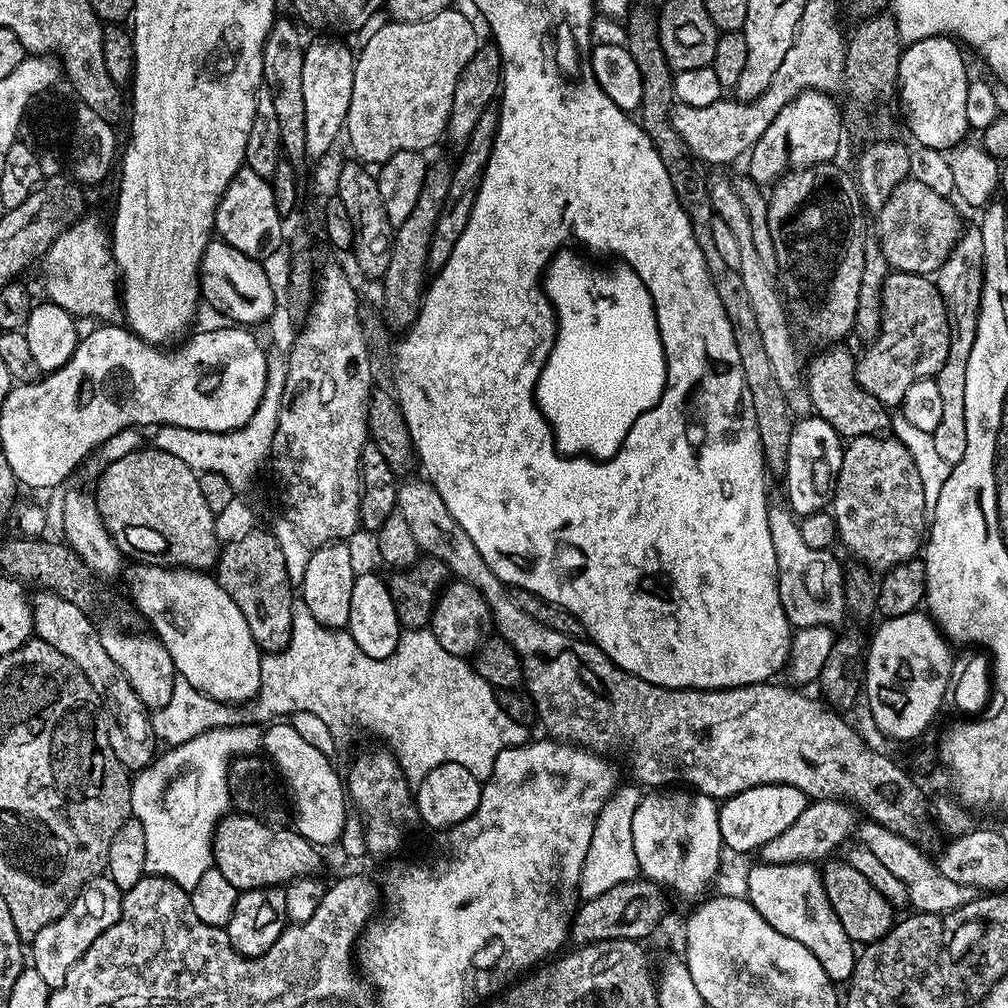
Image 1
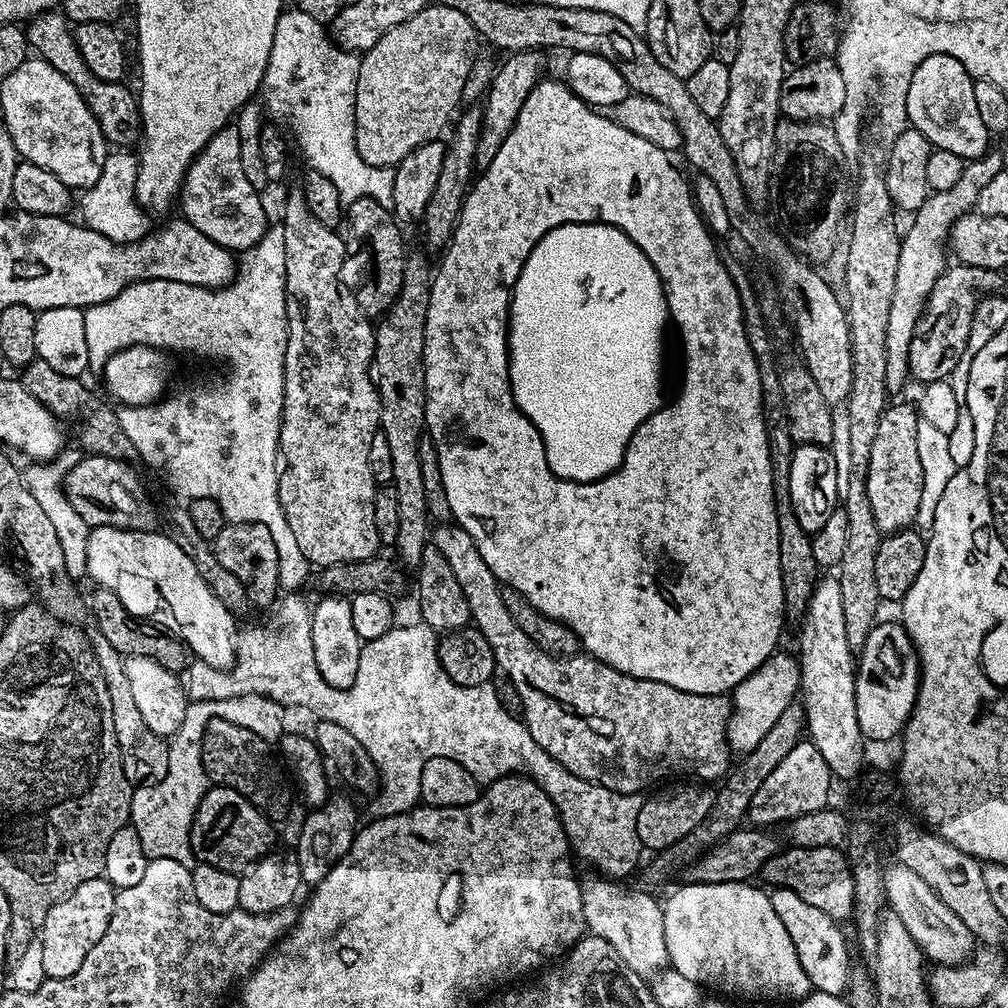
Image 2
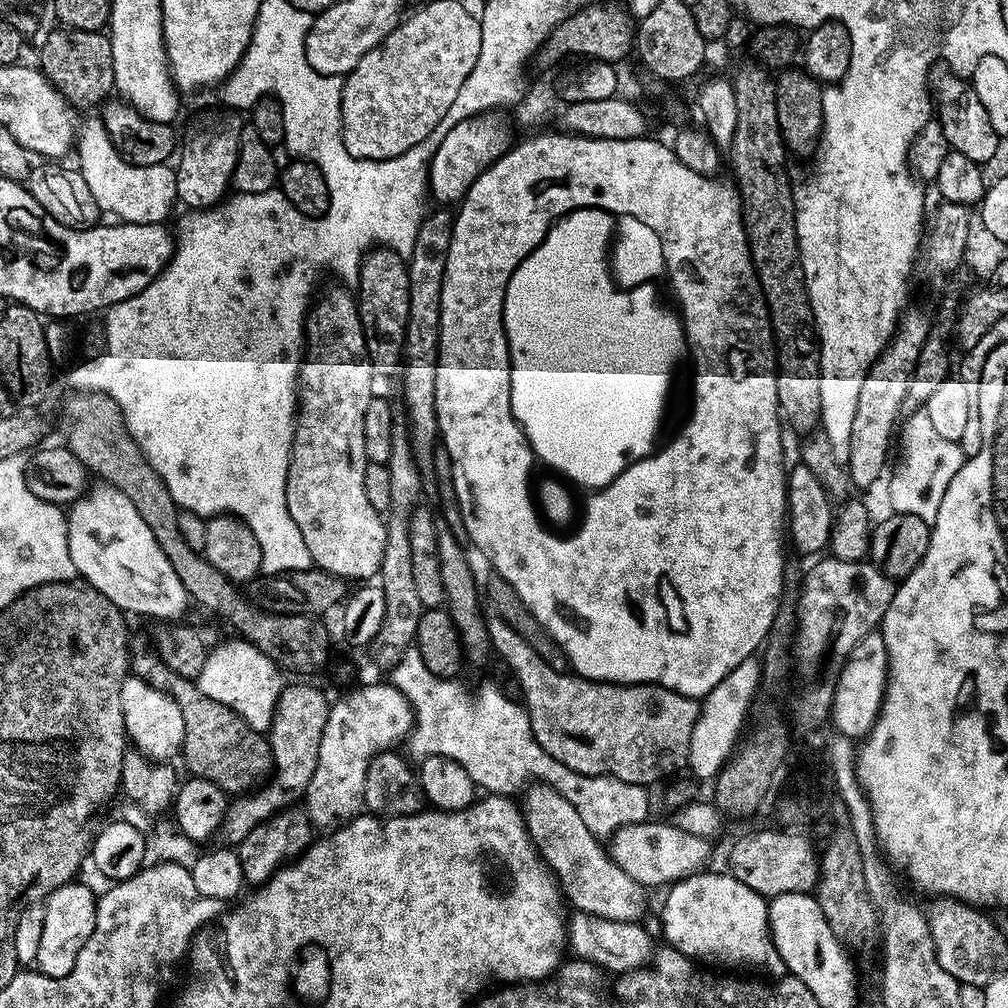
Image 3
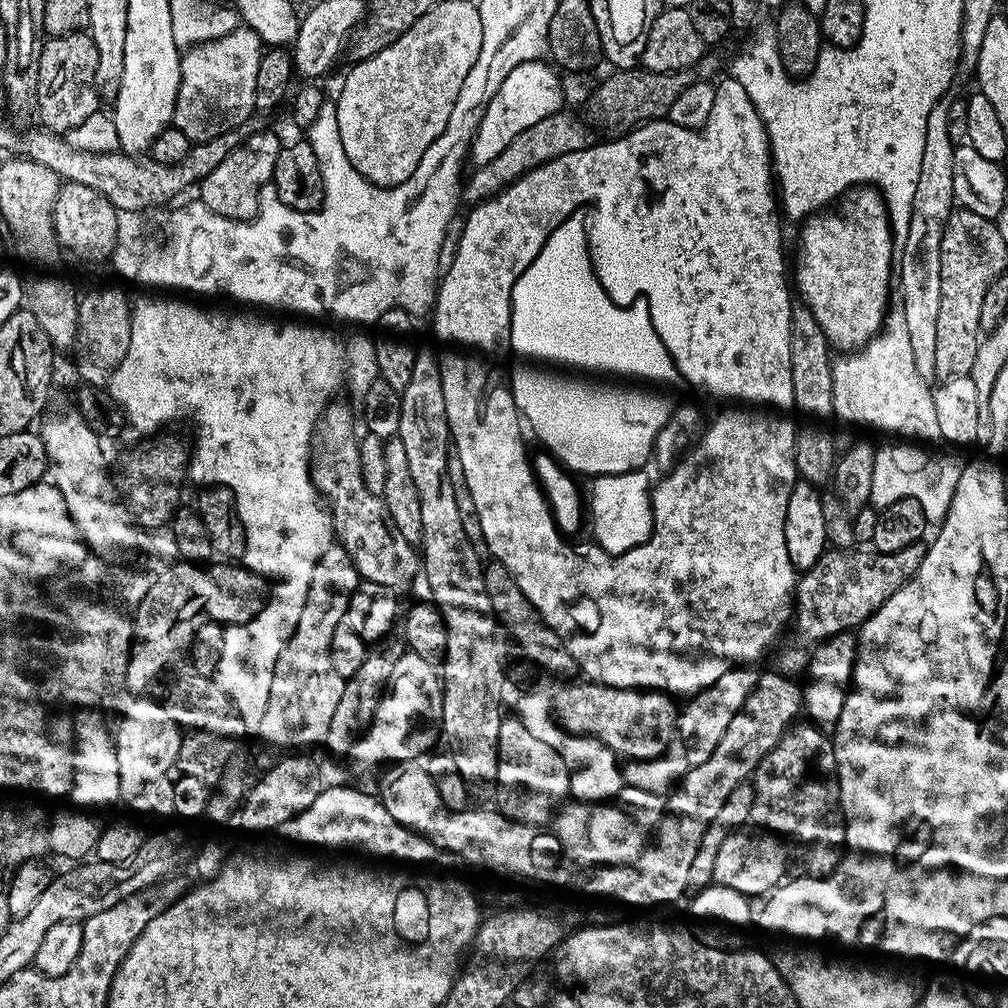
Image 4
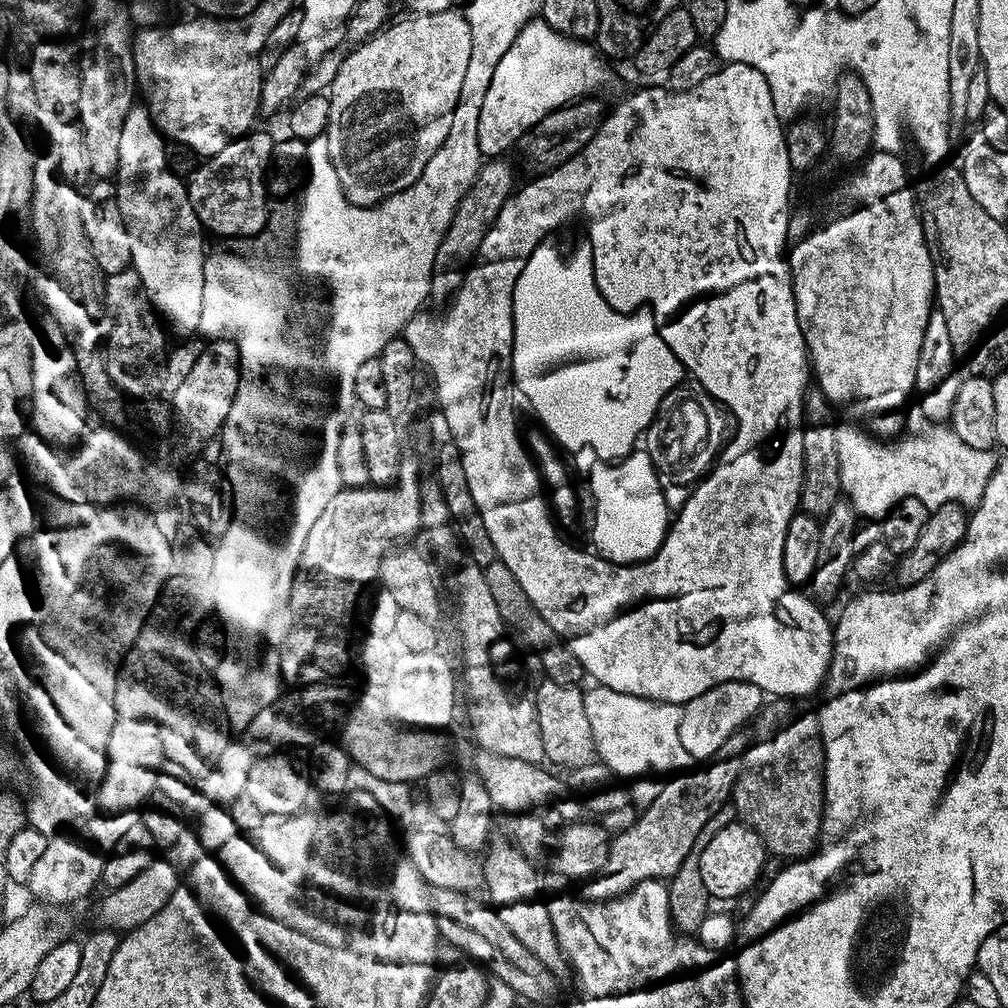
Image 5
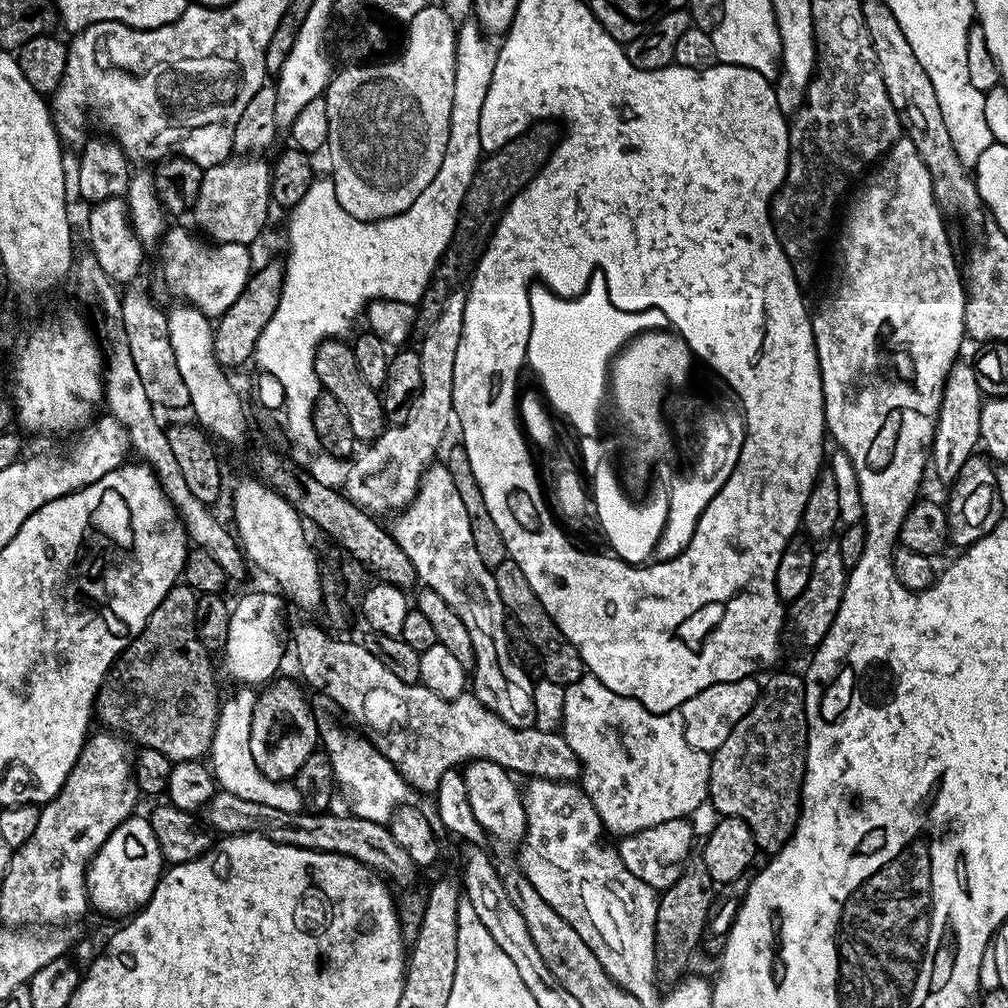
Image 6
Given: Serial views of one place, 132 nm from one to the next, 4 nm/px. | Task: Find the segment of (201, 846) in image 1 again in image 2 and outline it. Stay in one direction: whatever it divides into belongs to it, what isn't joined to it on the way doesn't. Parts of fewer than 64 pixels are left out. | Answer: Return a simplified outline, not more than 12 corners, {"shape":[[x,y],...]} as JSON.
{"shape":[[267,696],[189,703],[157,784],[132,793],[149,859],[193,863],[190,830],[210,787],[200,757],[209,717],[276,742]]}

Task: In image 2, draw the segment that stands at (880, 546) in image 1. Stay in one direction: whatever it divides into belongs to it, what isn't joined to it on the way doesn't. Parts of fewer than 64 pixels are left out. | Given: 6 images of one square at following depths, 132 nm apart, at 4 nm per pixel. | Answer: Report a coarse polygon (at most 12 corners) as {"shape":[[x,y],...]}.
{"shape":[[888,406],[866,495],[881,533],[916,524],[918,412]]}

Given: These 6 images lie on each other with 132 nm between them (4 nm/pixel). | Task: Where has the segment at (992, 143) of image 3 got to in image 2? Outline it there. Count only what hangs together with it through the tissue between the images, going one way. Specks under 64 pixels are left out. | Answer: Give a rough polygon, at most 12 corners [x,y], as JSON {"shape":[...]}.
{"shape":[[952,55],[923,59],[905,117],[966,162],[989,151],[975,79]]}

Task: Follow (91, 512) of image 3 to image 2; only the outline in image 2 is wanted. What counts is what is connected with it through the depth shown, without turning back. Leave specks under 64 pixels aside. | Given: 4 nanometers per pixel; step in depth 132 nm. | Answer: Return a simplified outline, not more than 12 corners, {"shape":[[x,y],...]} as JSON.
{"shape":[[98,526],[88,576],[199,663],[236,662],[236,620],[160,530]]}

